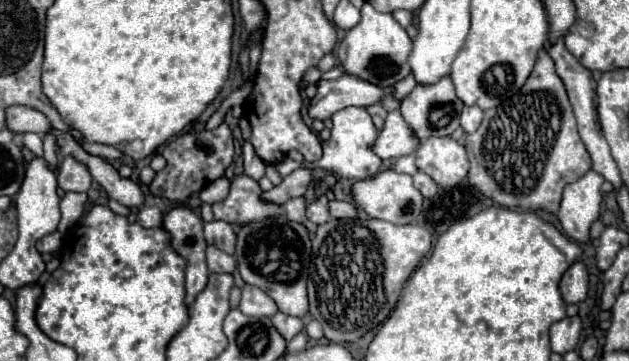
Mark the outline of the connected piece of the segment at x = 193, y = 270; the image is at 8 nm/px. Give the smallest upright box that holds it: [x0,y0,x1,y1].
[162,206,208,306]

